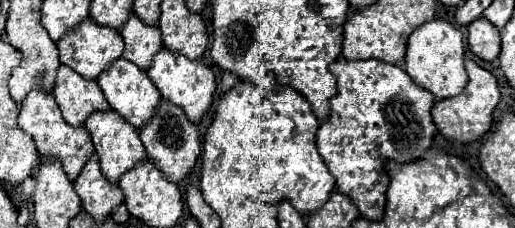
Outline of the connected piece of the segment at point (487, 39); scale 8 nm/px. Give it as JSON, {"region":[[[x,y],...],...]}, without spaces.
{"region":[[[479,17],[469,25],[469,47],[483,61],[493,61],[499,55],[499,41],[499,29],[485,17]]]}

